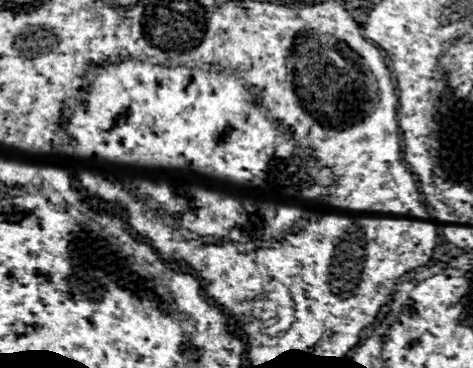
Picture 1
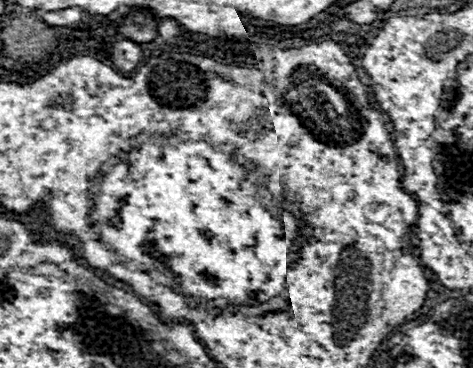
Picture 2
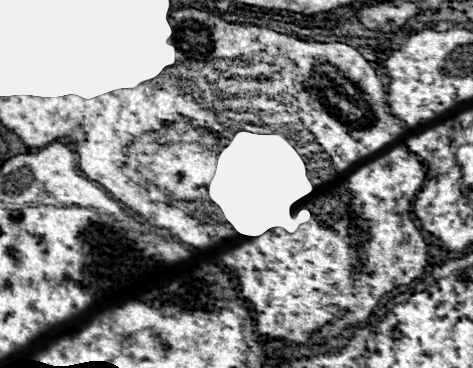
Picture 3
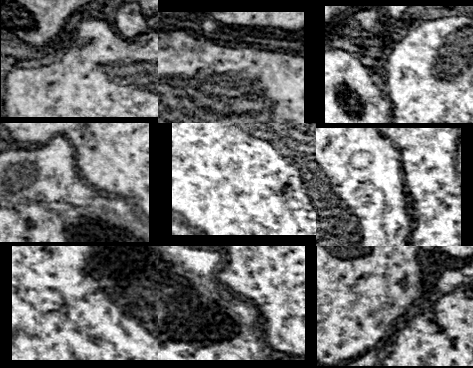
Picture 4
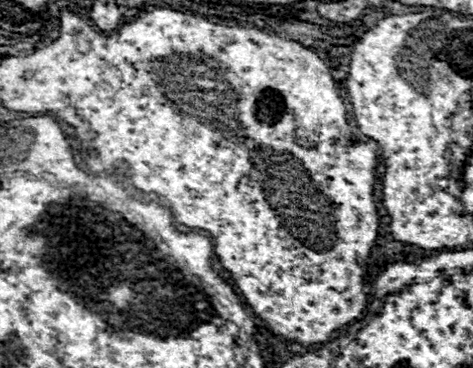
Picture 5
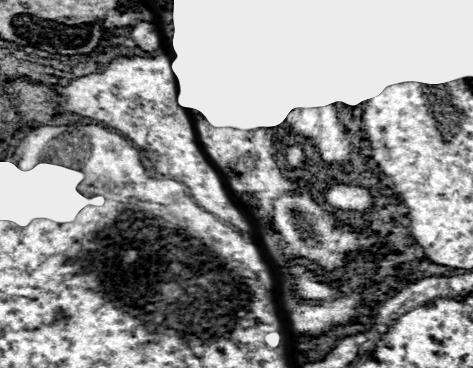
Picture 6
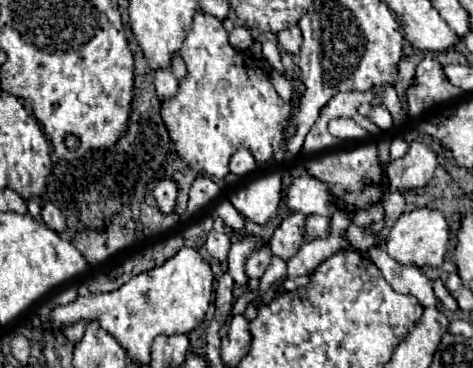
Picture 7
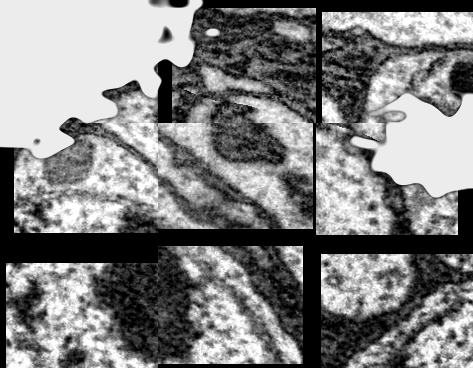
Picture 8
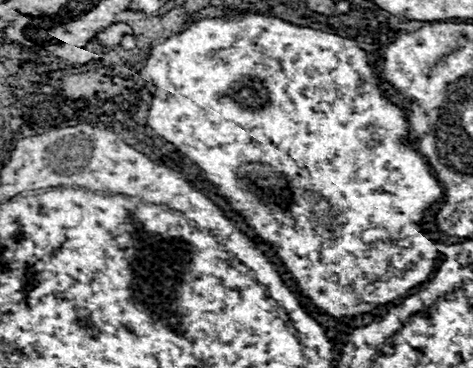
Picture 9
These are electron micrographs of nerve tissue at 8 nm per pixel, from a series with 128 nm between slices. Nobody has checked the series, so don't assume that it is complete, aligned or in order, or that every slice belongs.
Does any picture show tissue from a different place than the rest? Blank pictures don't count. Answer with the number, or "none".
7

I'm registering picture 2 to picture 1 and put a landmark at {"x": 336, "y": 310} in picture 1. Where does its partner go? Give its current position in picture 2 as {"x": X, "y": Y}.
{"x": 337, "y": 367}

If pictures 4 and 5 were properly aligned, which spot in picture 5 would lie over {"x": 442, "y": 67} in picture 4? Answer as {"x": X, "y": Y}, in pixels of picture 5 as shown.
{"x": 408, "y": 58}

